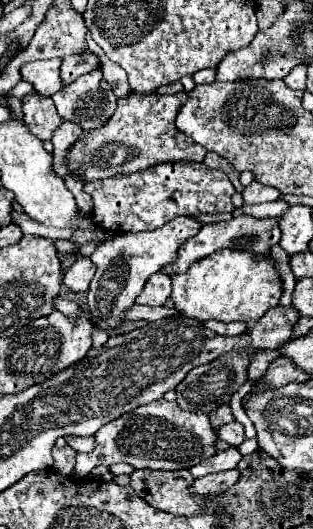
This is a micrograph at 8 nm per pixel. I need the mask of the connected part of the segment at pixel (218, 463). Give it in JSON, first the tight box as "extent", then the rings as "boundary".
{"extent":[190,448,240,478],"boundary":[[[236,448],[218,452],[216,456],[212,456],[210,460],[202,460],[202,464],[196,464],[194,468],[190,468],[190,474],[194,478],[202,478],[206,474],[216,474],[216,472],[224,472],[224,470],[232,470],[238,466],[240,462],[240,452]]]}

